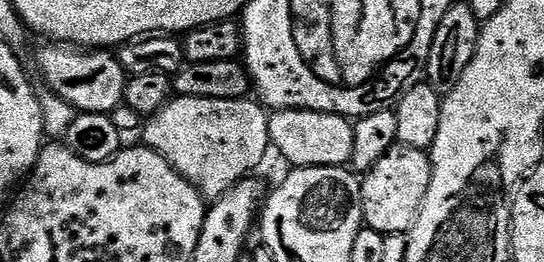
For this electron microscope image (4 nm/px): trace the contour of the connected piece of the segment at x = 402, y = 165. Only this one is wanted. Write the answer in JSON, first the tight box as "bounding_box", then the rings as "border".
{"bounding_box":[360,145,432,237],"border":[[[397,145],[363,176],[360,184],[365,224],[386,237],[408,231],[420,216],[426,189],[430,189],[432,156],[428,151]]]}

